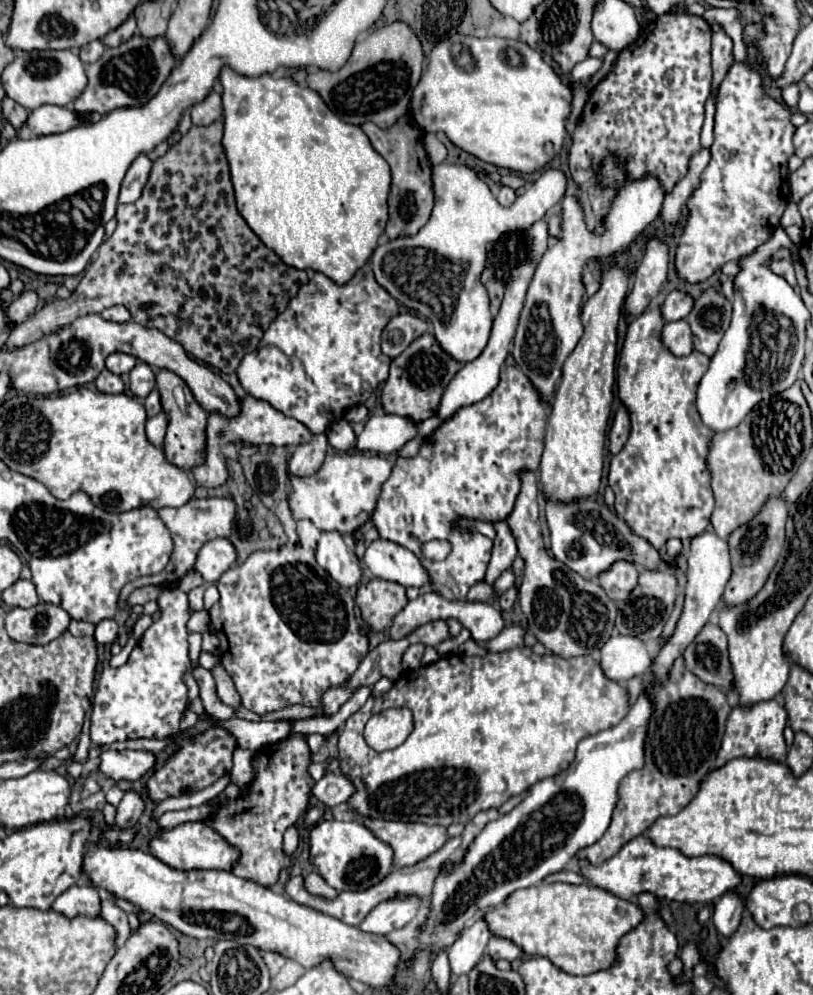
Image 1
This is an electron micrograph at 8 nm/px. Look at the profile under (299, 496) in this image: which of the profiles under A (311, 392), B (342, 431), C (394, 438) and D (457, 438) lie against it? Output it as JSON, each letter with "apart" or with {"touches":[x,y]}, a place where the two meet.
{"A":"apart","B":{"touches":[342,451]},"C":{"touches":[371,452]},"D":{"touches":[380,490]}}

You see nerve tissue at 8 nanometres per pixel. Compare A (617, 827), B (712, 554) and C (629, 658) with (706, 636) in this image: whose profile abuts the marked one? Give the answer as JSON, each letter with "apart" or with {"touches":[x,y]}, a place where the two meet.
{"A":{"touches":[702,679]},"B":{"touches":[693,639]},"C":"apart"}

